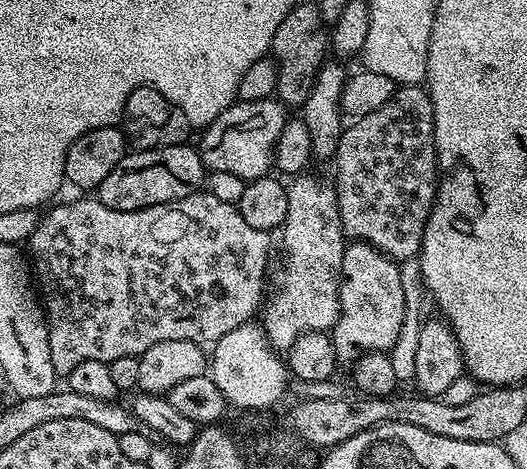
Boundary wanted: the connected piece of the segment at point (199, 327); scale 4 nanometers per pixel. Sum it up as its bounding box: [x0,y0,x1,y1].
[28,191,271,375]

